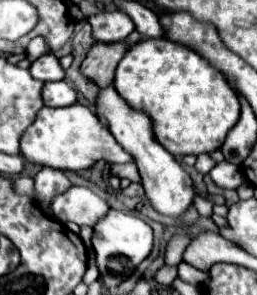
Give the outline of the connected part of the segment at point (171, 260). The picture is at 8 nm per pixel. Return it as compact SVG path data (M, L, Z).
M176 235L170 239L168 247L166 247L166 263L168 265L178 265L182 261L182 253L188 245L188 237L186 235Z

